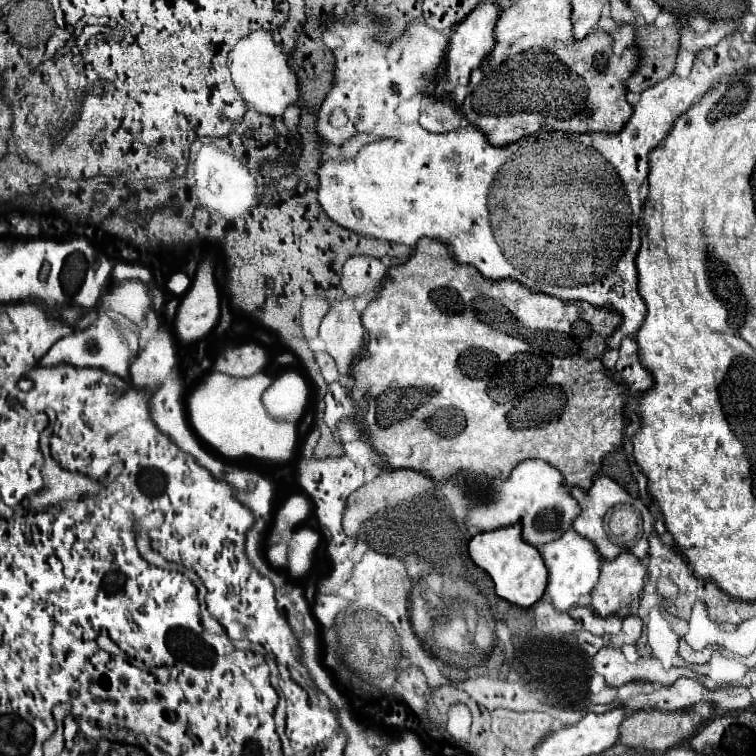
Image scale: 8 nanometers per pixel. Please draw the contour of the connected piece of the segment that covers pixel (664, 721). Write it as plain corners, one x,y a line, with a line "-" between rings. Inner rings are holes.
639,710
621,722
621,742
625,746
641,746
647,750
669,750
685,740
689,740
693,734
697,734
699,726
703,724
703,718
693,710
679,710
679,712
661,712
661,710

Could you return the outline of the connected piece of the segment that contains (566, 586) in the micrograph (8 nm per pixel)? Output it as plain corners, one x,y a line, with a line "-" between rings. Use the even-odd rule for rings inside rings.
573,528
567,530
561,538
545,544
539,548
543,562
549,570
549,582
547,582
547,594
553,602
553,606
561,612
573,608
573,606
585,606
591,602
591,590
595,588
601,572
601,554
597,552
595,544
579,536

